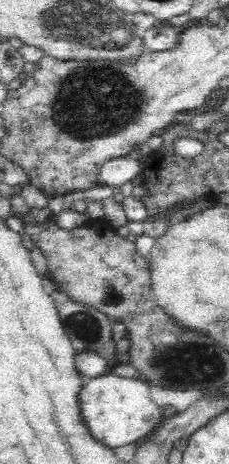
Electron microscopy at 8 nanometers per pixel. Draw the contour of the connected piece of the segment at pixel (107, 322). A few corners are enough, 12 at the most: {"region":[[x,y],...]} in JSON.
{"region":[[50,296],[73,349],[97,352],[121,369],[111,317],[73,301]]}

